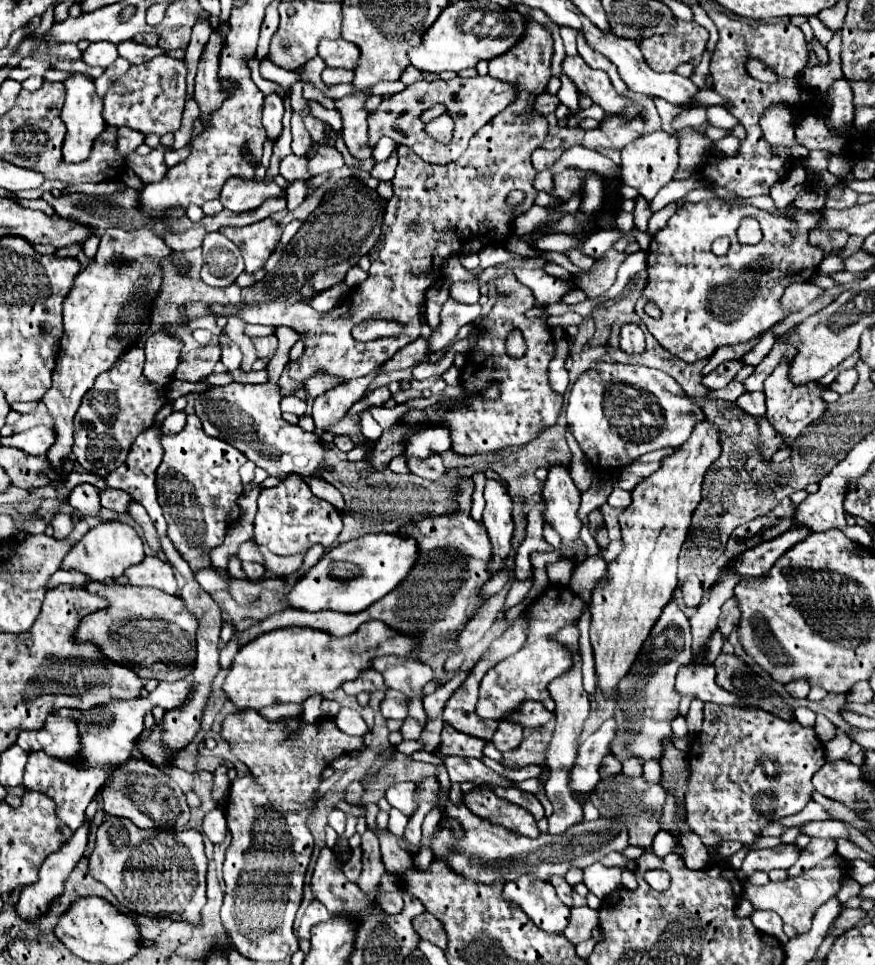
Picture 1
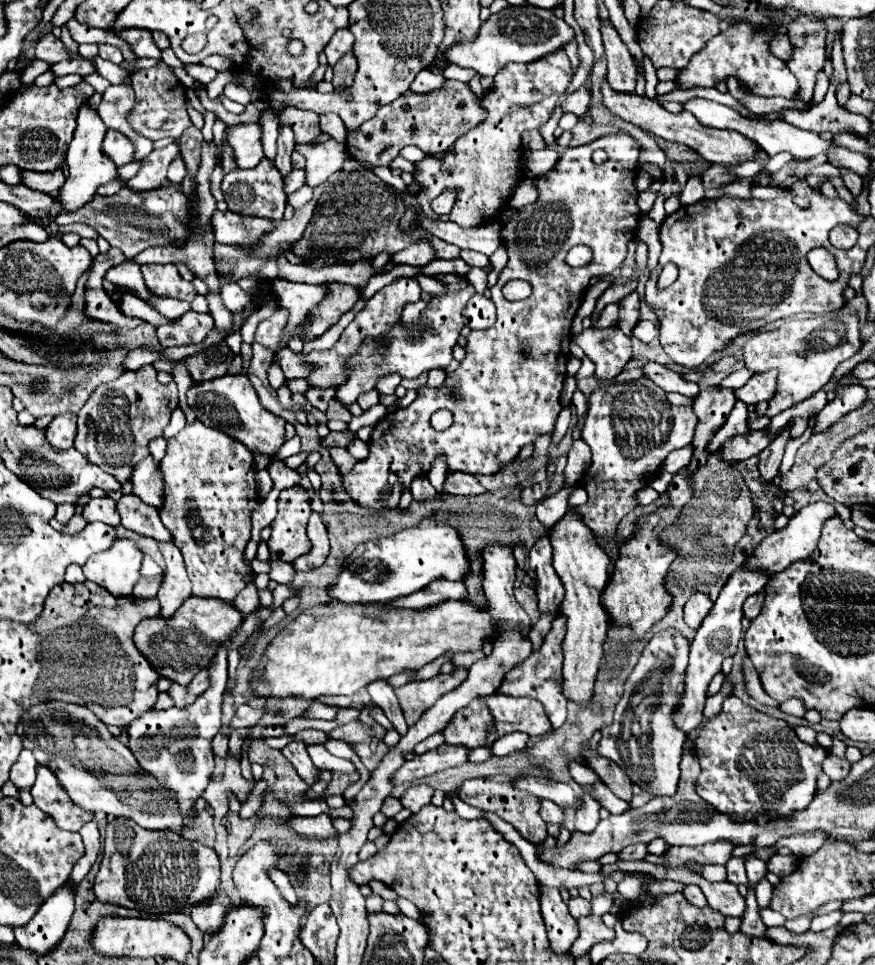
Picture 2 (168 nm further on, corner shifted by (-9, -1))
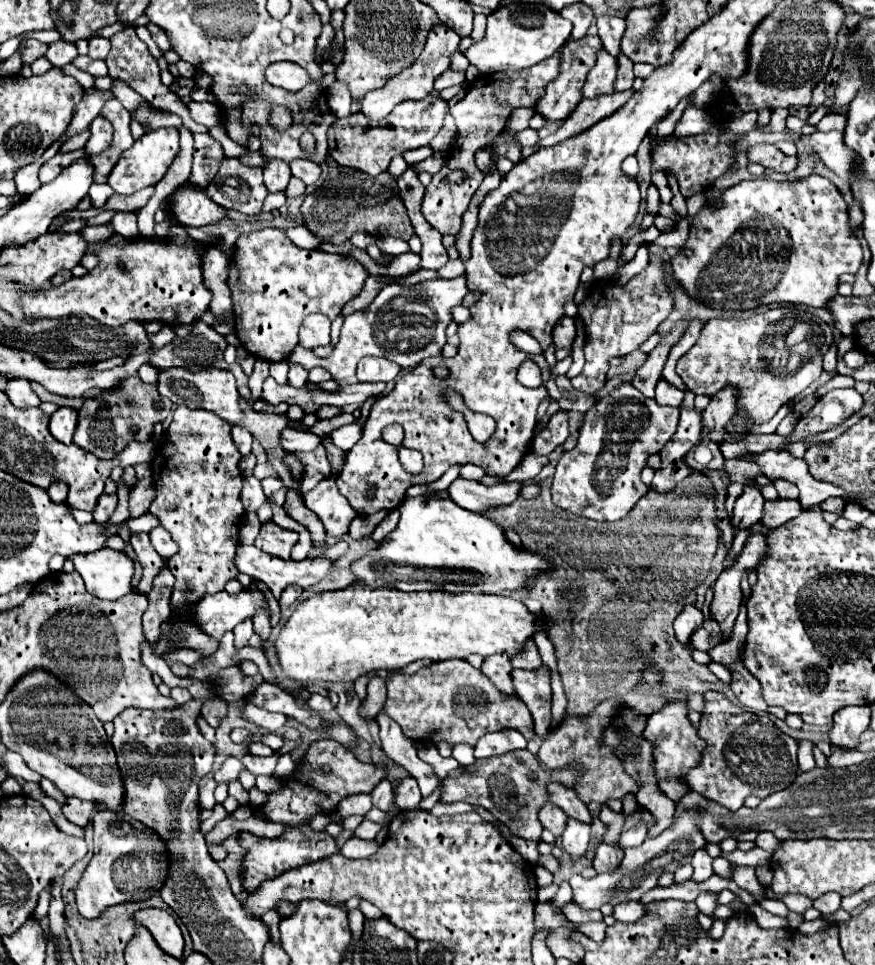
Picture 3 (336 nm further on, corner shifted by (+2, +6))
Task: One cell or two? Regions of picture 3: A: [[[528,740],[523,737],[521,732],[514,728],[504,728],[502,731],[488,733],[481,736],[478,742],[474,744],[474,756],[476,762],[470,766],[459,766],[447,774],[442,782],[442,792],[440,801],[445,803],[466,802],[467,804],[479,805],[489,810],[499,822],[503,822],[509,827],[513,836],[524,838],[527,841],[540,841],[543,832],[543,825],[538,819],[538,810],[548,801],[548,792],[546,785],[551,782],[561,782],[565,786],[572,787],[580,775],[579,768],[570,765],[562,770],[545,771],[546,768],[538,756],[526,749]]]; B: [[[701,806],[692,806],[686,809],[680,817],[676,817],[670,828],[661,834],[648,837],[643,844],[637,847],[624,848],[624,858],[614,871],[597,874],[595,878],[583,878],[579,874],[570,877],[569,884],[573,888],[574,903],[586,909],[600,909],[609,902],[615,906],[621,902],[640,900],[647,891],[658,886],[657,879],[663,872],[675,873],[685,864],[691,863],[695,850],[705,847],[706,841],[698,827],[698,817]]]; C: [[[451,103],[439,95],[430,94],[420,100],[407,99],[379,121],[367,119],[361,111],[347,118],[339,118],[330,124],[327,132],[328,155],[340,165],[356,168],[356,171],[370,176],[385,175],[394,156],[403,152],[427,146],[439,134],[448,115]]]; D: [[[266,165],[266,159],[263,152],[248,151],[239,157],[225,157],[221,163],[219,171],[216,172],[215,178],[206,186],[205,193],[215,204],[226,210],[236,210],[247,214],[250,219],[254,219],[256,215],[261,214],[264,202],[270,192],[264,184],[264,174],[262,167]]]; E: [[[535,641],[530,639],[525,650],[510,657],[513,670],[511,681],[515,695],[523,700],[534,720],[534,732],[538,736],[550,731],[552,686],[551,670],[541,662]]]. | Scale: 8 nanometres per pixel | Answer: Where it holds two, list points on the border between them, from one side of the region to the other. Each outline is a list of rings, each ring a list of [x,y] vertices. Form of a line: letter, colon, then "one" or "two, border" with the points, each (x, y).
A: two, border (525, 749), (517, 748), (492, 755), (488, 758), (476, 759)
B: one
C: one
D: two, border (239, 157), (239, 160), (247, 166), (261, 167)
E: two, border (542, 666), (529, 670), (518, 667), (514, 669)

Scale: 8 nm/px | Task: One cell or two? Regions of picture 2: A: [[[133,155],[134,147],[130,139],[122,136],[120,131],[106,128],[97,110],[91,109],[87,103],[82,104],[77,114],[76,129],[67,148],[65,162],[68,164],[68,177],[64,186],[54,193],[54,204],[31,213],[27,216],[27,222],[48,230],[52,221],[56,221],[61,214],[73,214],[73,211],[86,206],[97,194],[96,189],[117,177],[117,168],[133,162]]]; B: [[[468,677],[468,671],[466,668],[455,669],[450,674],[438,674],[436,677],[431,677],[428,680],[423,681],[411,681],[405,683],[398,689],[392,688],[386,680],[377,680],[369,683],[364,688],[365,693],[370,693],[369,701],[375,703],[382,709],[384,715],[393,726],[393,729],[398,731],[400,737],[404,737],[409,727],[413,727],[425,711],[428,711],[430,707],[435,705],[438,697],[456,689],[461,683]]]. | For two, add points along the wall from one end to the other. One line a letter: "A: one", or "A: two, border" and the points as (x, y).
A: two, border (107, 128), (101, 141), (101, 150), (117, 167)
B: two, border (395, 690), (395, 697), (408, 727)

